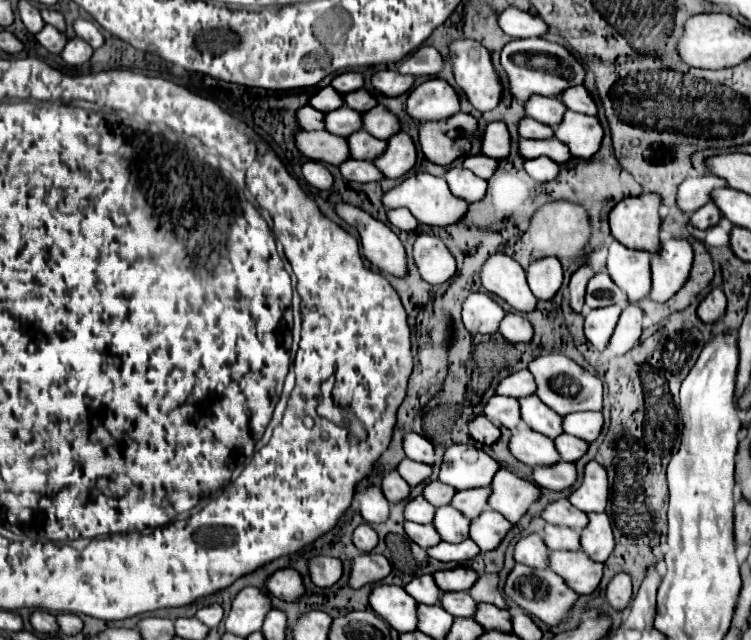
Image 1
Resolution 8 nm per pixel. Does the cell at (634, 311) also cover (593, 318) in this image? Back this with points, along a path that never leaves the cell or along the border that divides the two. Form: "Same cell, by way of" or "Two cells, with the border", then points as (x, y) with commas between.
Two cells, with the border (605, 349), (614, 333), (614, 328), (623, 307)

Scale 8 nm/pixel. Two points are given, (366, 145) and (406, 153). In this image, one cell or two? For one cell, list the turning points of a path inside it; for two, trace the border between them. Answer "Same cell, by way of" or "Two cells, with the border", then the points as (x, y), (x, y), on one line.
Two cells, with the border (371, 161), (375, 160), (382, 152), (384, 152), (385, 139)

